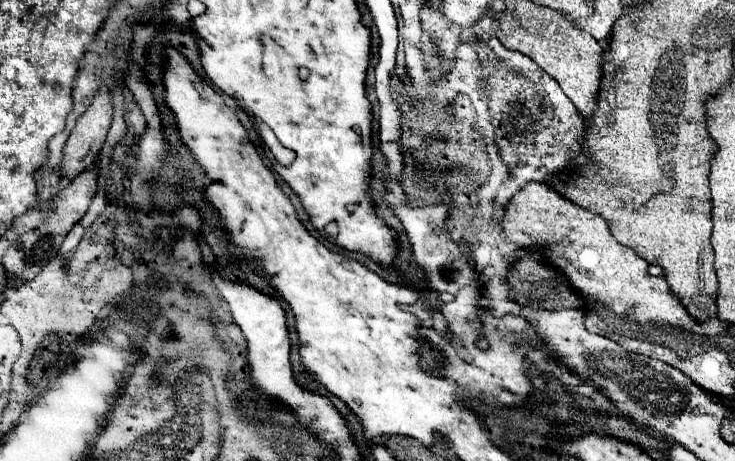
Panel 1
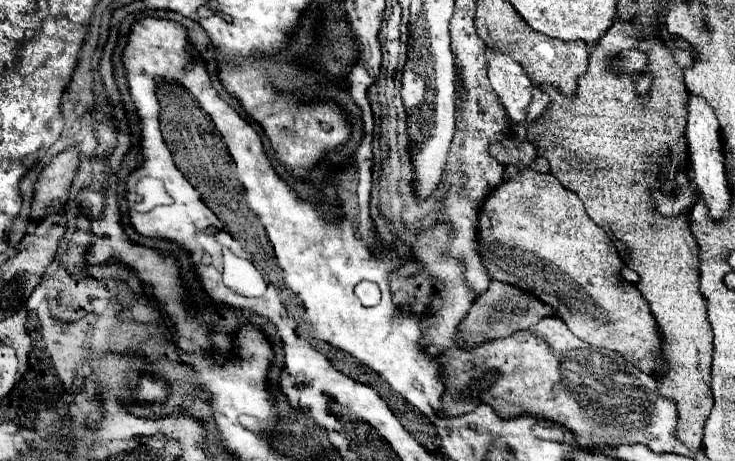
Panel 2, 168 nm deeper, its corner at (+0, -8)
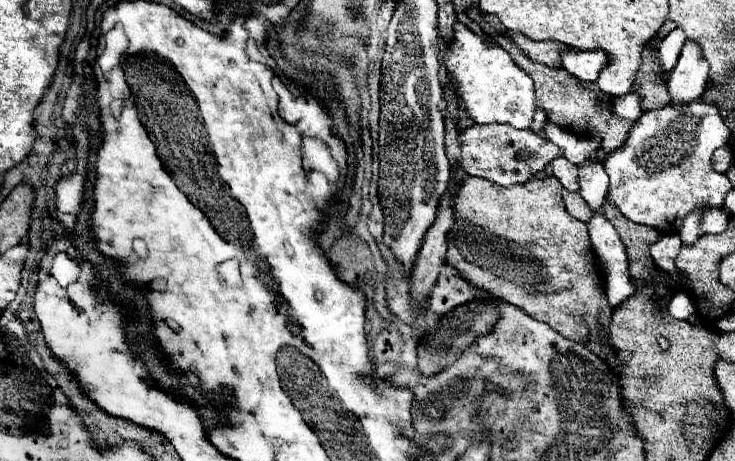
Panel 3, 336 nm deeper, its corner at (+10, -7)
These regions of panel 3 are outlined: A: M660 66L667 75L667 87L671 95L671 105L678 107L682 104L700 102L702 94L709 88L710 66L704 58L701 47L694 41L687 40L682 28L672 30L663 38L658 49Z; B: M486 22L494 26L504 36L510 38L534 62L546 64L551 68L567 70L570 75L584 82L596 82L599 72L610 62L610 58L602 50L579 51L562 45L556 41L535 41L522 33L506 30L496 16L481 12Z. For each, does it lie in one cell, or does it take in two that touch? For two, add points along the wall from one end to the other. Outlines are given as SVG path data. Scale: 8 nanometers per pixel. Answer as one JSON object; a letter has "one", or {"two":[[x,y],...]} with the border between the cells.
{"A":{"two":[[687,40],[679,51],[673,68],[667,75]]},"B":{"two":[[572,49],[565,49],[559,54],[561,67]]}}

